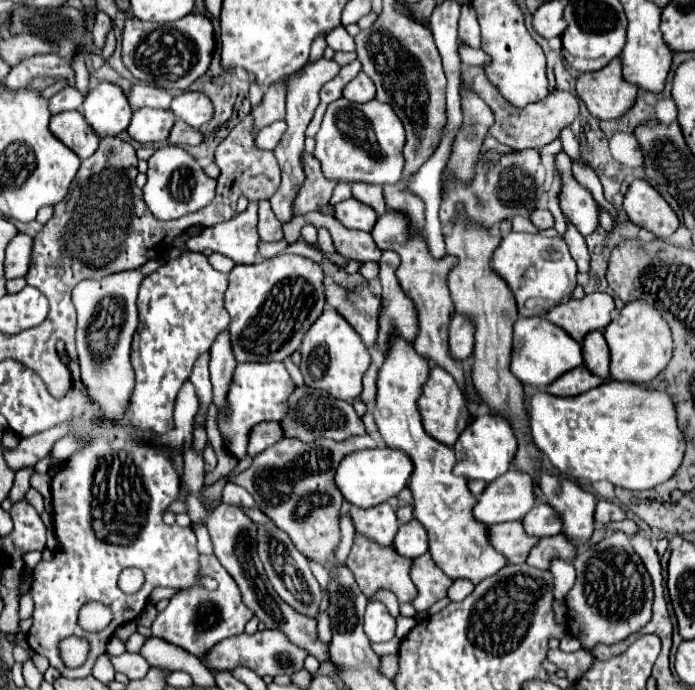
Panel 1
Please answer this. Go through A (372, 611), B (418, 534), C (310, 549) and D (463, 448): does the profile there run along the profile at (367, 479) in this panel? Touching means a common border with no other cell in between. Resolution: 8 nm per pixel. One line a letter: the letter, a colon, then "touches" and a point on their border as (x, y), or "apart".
A: apart
B: apart
C: touches (341, 461)
D: apart

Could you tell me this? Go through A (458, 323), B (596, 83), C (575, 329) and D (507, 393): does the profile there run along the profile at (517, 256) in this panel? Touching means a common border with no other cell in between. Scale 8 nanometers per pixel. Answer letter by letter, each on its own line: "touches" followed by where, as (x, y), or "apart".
A: apart
B: apart
C: touches (562, 301)
D: touches (503, 278)

